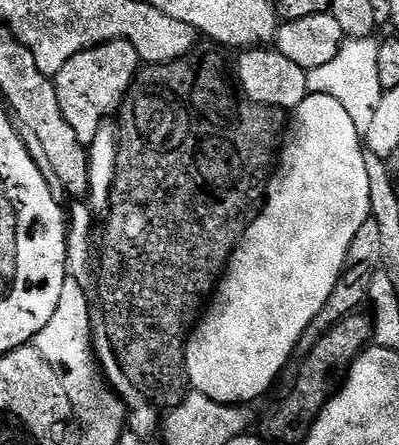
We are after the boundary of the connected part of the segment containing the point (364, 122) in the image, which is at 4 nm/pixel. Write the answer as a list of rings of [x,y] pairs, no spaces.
[[[365,37],[364,39],[343,40],[342,49],[336,58],[323,66],[307,72],[309,94],[324,94],[336,99],[345,111],[350,114],[352,123],[359,135],[364,135],[371,126],[375,112],[380,104],[383,89],[378,77],[379,40]]]

